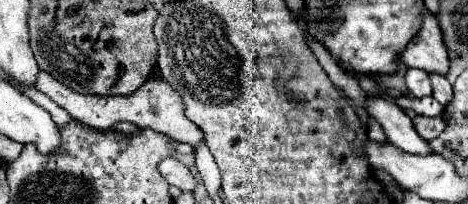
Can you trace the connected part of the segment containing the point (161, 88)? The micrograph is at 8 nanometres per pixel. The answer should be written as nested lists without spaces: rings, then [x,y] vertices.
[[[41,71],[39,77],[37,77],[37,89],[43,91],[45,95],[49,95],[73,119],[77,119],[81,123],[87,123],[91,127],[107,129],[107,127],[113,127],[119,121],[131,121],[131,123],[137,123],[141,127],[153,129],[157,133],[163,133],[163,135],[167,135],[167,137],[171,137],[175,141],[189,143],[191,147],[195,147],[197,143],[205,141],[203,133],[199,131],[199,127],[195,127],[185,117],[183,101],[179,99],[179,95],[175,95],[173,87],[167,81],[163,81],[163,79],[149,79],[149,81],[143,83],[143,87],[139,87],[139,91],[135,91],[127,99],[119,99],[119,97],[99,97],[99,95],[79,95],[79,93],[73,93],[69,87],[65,87],[63,83],[53,79],[45,71]]]

